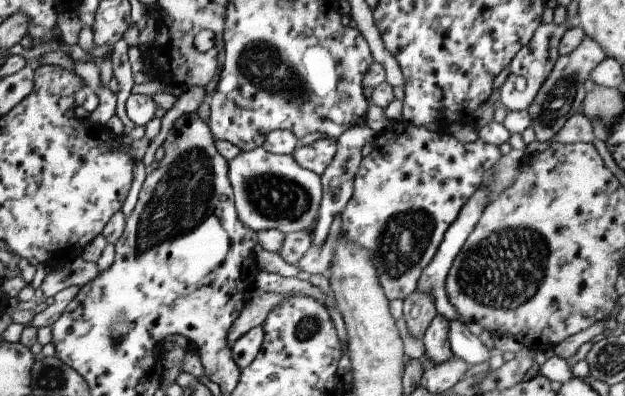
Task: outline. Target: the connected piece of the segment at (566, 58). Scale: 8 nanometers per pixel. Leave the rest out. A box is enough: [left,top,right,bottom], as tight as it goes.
[526,36,605,142]

